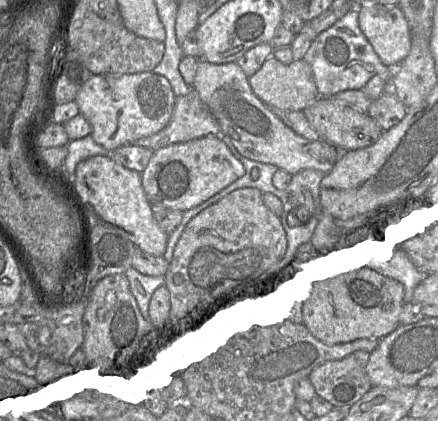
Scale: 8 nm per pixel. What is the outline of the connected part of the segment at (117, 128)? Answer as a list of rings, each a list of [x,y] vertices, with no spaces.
[[[153,72],[124,75],[91,75],[78,92],[75,102],[92,126],[94,141],[115,151],[138,139],[153,135],[171,120],[176,98],[169,81]]]

